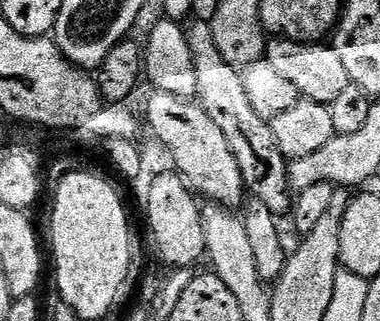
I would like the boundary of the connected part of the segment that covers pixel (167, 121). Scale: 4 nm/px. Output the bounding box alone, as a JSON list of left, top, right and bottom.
[145,90,247,209]

